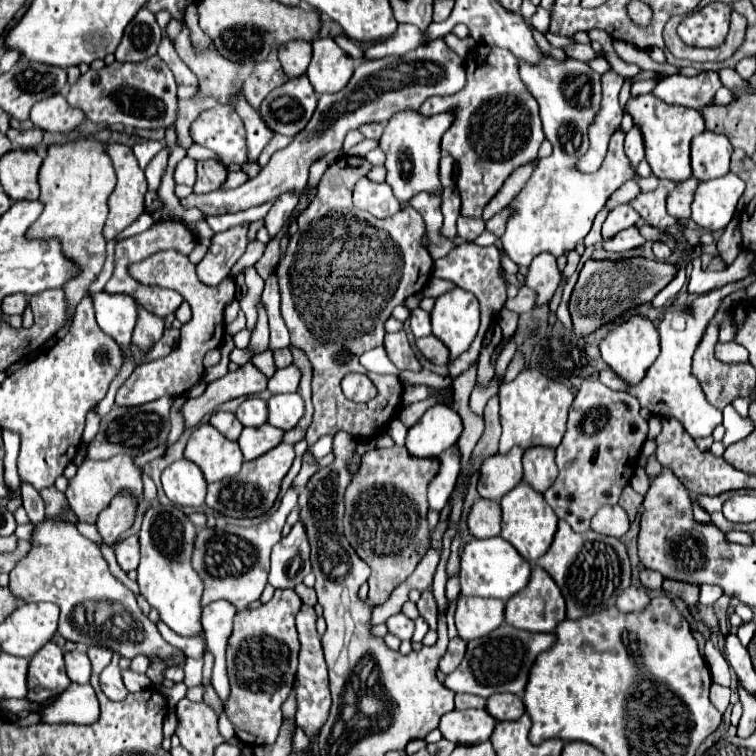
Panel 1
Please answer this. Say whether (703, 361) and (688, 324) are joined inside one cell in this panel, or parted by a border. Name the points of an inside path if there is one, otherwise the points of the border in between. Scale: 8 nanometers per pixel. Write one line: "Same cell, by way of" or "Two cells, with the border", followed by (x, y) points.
Two cells, with the border (703, 389), (700, 381), (693, 375), (692, 360), (695, 351), (699, 348), (700, 340), (703, 340), (704, 330), (707, 330), (708, 324), (715, 316)

